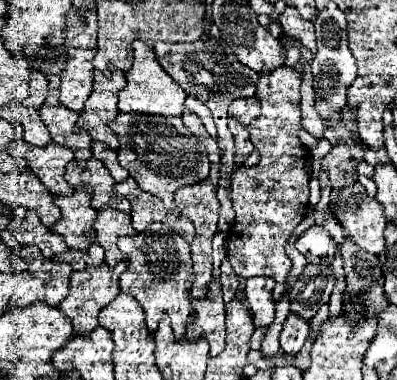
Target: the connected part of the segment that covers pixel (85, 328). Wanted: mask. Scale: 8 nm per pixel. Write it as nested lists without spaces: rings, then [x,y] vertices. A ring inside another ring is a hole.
[[[109,266],[79,270],[71,274],[69,296],[59,304],[59,310],[73,322],[75,334],[91,334],[99,326],[97,314],[119,292],[119,278]]]

